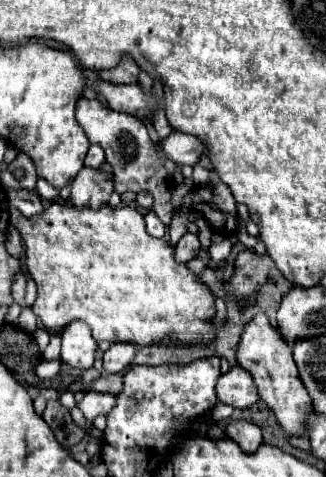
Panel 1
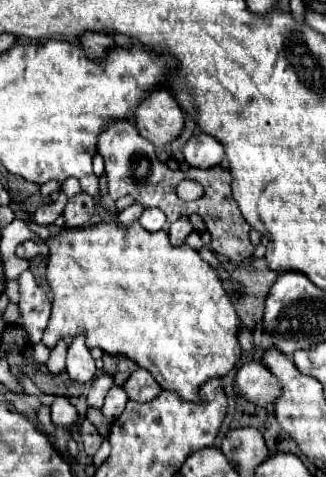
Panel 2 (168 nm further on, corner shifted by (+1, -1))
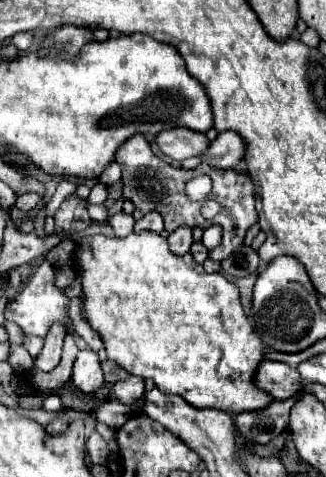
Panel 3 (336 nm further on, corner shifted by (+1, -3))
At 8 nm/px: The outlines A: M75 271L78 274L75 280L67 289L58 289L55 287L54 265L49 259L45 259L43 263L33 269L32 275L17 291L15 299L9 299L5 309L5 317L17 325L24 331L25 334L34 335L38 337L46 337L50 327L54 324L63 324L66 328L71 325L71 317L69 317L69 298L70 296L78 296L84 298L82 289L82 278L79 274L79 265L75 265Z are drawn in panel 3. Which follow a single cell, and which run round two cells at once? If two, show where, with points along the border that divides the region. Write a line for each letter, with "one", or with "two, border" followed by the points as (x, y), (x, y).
A: one

